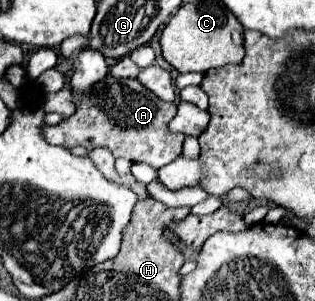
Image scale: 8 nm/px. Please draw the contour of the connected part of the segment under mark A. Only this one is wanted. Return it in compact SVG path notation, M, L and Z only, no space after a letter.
M107 75L103 81L93 85L91 93L83 99L73 99L77 111L61 121L59 125L45 127L45 137L53 145L63 147L109 147L115 157L123 157L129 161L141 161L151 165L153 169L161 169L169 165L183 151L183 133L171 133L169 121L175 115L175 105L159 99L137 79L117 79Z

